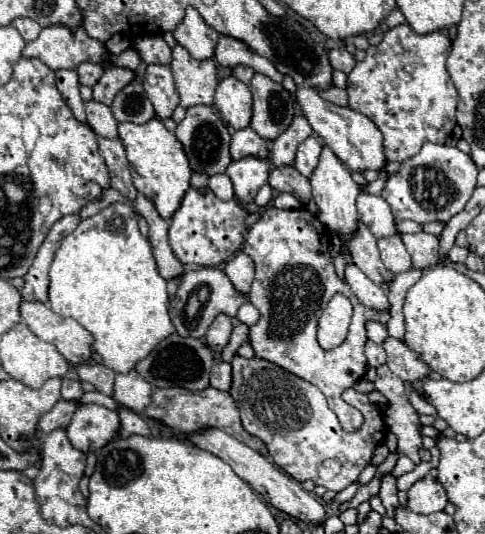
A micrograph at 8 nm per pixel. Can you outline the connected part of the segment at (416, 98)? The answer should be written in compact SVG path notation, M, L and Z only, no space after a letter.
M400 24L390 28L384 34L384 40L378 46L370 46L366 50L366 58L354 66L348 74L348 96L350 108L368 116L376 128L384 136L384 156L388 162L404 162L420 152L424 142L444 144L446 138L452 134L456 126L456 104L458 94L456 86L450 80L446 70L446 58L452 50L450 38L444 32L430 32L430 34L416 34L408 24Z

